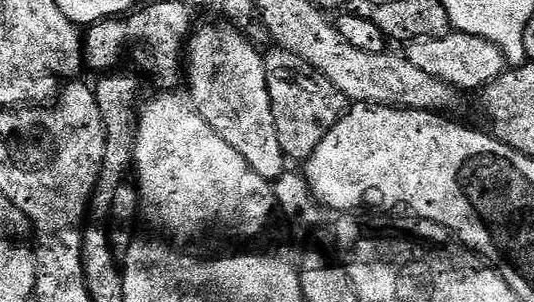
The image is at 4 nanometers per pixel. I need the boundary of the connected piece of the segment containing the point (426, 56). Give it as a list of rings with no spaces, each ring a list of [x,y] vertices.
[[[452,33],[440,39],[416,39],[406,44],[405,56],[409,62],[431,77],[464,92],[482,89],[505,70],[503,50],[481,37]]]

